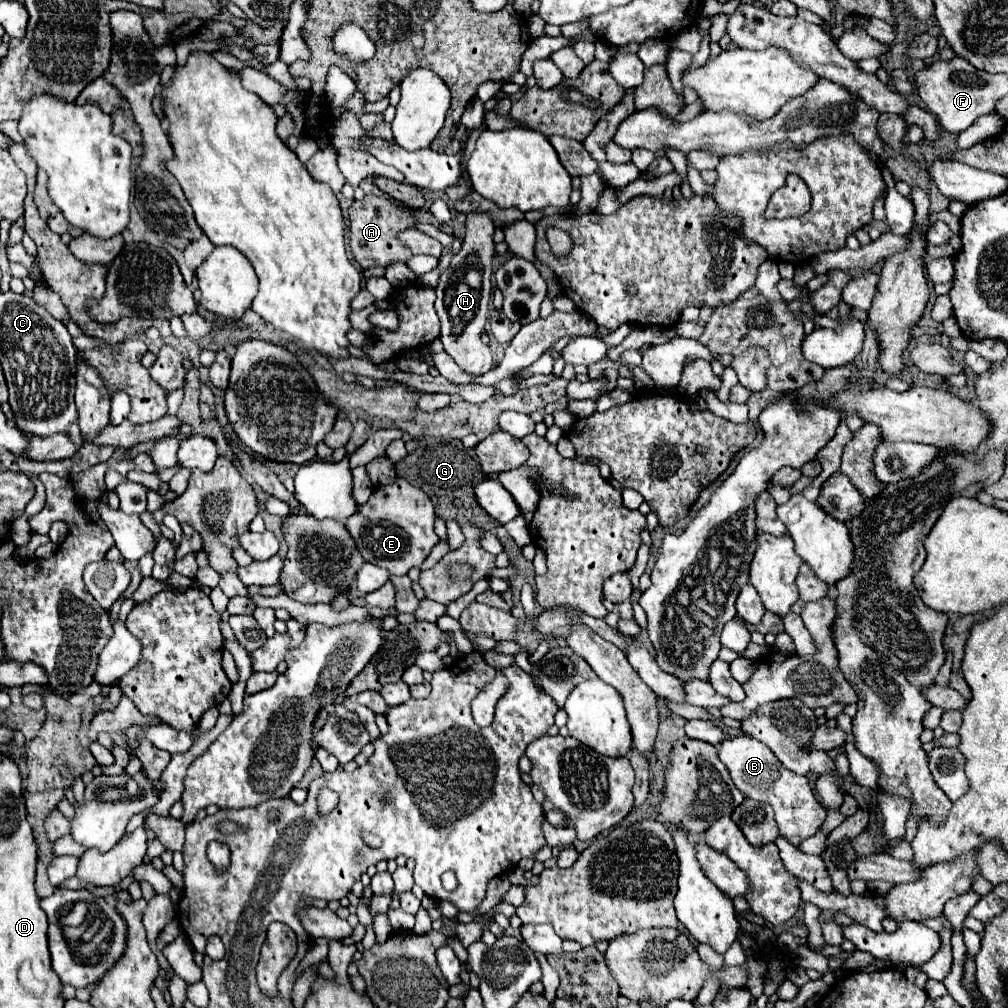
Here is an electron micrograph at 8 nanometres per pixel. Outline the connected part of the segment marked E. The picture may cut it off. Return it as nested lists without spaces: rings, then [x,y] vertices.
[[[396,476],[386,488],[374,488],[370,500],[358,506],[358,512],[346,520],[346,530],[366,562],[386,568],[390,574],[404,576],[410,568],[420,566],[432,546],[438,544],[440,538],[434,532],[434,518],[430,496],[406,478]]]

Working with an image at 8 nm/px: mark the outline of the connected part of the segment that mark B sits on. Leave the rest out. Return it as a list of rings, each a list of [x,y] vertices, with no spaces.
[[[744,734],[724,740],[718,750],[720,750],[720,760],[730,770],[730,776],[732,776],[734,784],[742,790],[742,794],[746,798],[754,798],[754,800],[772,804],[782,836],[786,836],[794,846],[798,846],[802,840],[816,834],[816,830],[822,826],[826,814],[818,814],[818,802],[814,800],[812,788],[810,788],[806,776],[798,776],[798,774],[790,772],[788,768],[784,768],[766,744],[762,744],[750,736],[744,736]]]

